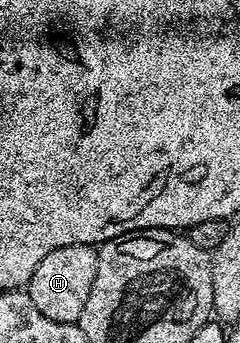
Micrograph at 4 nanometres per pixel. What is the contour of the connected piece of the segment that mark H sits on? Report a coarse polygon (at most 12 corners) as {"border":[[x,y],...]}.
{"border":[[59,245],[26,290],[43,315],[77,324],[98,267],[91,245]]}

